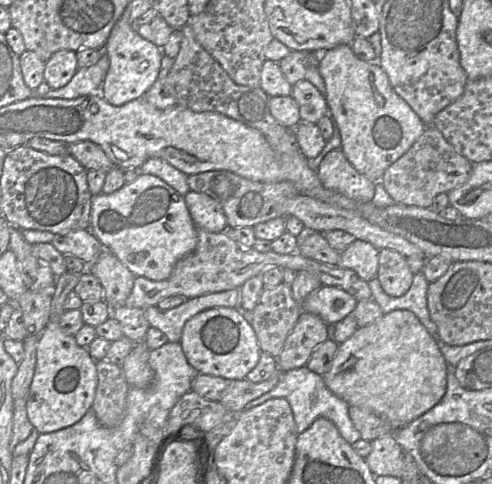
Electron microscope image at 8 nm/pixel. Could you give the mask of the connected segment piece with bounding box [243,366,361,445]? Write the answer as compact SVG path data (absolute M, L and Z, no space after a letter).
M306 366L280 373L276 386L257 399L247 403L243 410L251 409L272 398L284 398L288 401L298 434L304 432L319 417L329 419L337 428L340 435L351 445L361 438L349 417L349 405L333 394L325 385L323 376L312 372Z

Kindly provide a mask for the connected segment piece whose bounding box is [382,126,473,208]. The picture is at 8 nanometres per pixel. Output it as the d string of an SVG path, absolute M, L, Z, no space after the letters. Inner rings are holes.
M428 126L412 146L384 172L382 183L396 203L428 208L440 193L466 182L473 163L458 153L434 126Z

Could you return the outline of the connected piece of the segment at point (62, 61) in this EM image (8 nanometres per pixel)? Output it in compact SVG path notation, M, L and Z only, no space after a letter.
M59 50L46 62L44 82L51 89L65 86L78 69L76 51Z

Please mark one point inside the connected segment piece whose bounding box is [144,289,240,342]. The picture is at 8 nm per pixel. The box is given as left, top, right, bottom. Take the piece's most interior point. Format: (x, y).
(171, 322)

